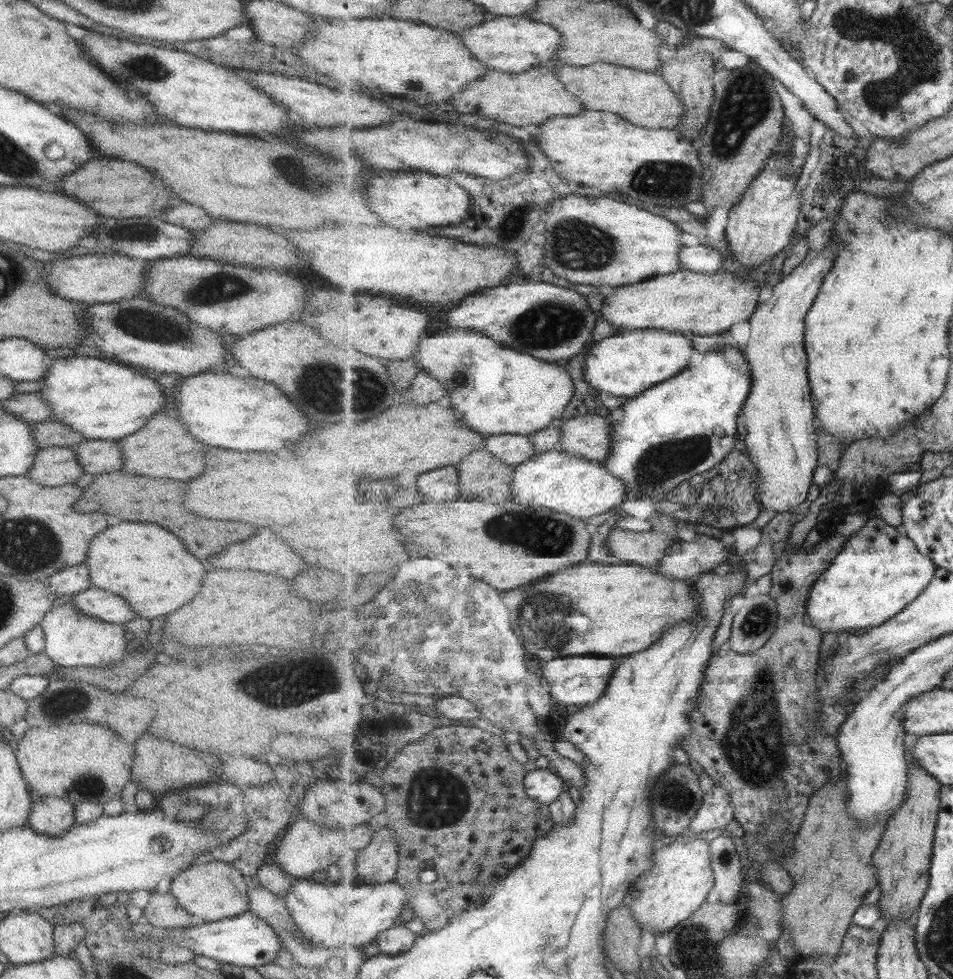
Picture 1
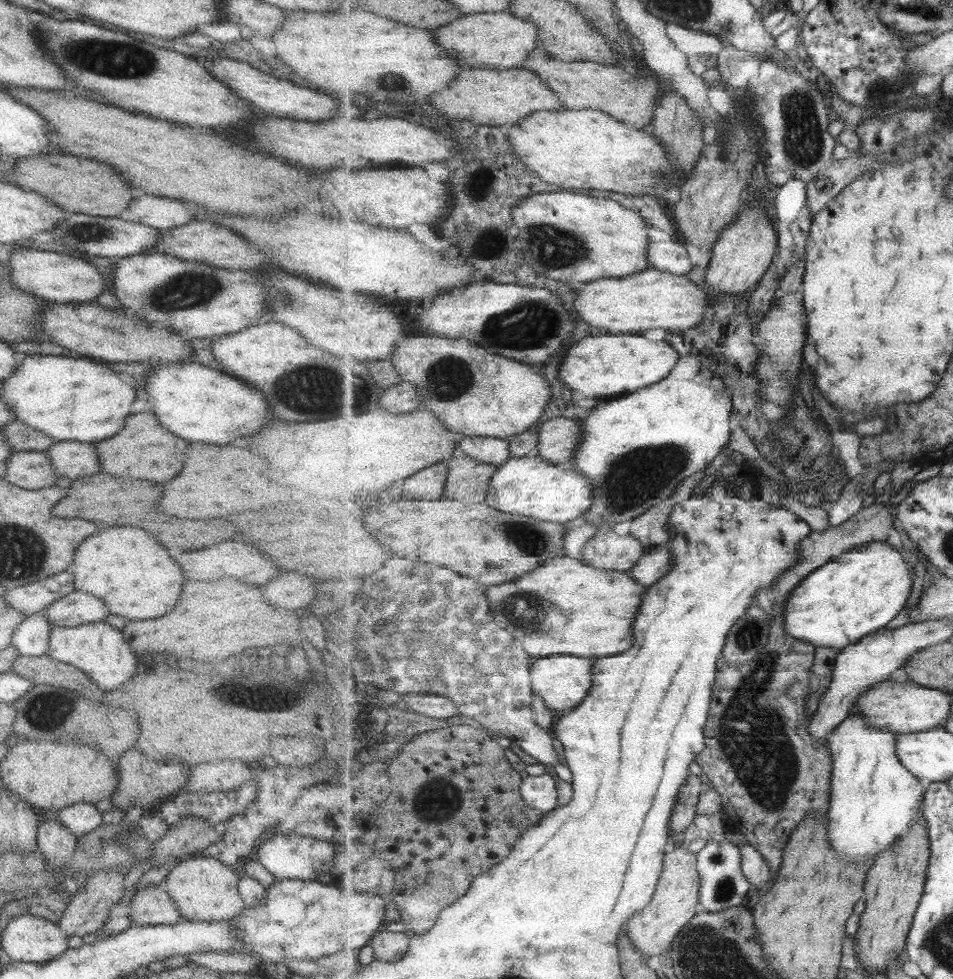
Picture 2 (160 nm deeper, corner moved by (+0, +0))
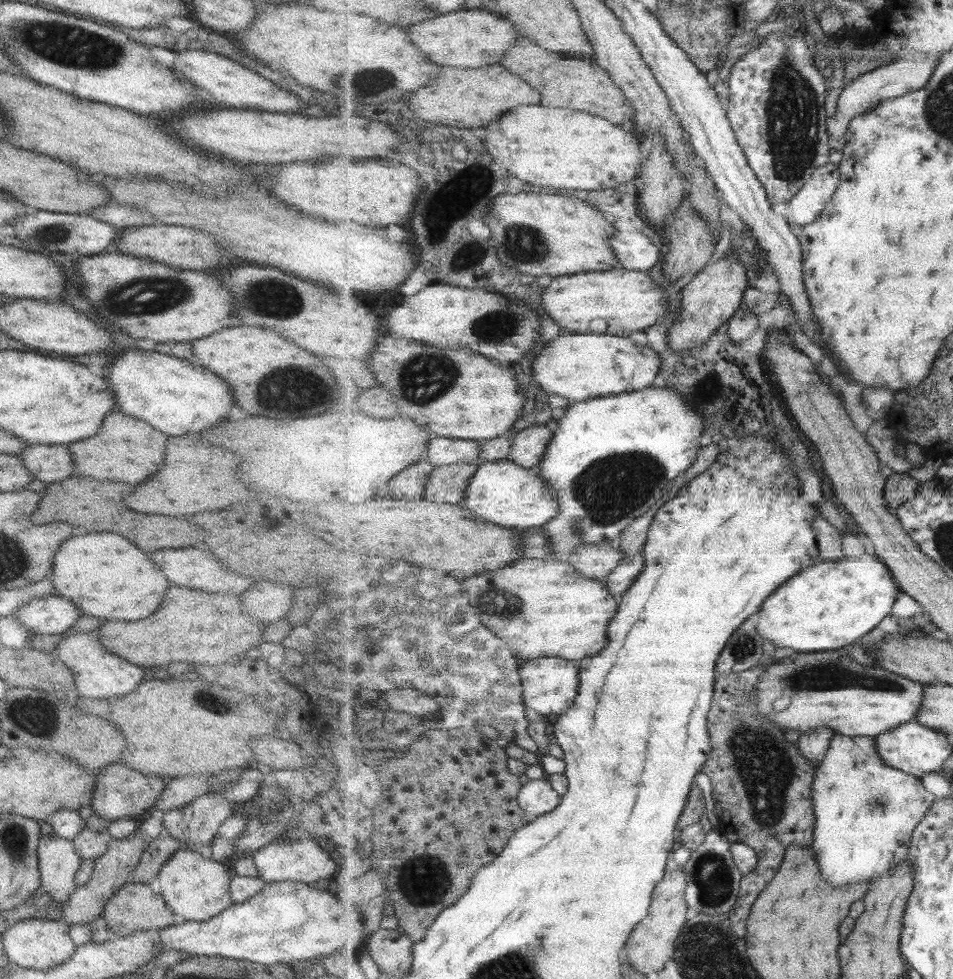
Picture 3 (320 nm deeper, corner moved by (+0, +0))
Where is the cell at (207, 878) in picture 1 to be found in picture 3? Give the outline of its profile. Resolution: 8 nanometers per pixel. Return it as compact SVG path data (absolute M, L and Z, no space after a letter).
M188 848L175 849L159 867L156 874L160 896L174 914L183 916L185 921L203 922L219 914L233 904L229 895L231 876L223 863L199 854Z

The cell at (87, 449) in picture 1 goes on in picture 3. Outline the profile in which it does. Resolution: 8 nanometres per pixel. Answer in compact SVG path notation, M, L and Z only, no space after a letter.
M27 445L15 455L32 478L47 484L73 474L66 445Z

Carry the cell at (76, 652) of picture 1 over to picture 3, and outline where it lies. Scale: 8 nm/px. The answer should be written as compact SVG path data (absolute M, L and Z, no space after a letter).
M94 630L75 633L61 639L54 649L54 654L71 671L75 690L78 696L83 698L111 698L111 696L131 693L145 676L144 667L135 666L116 654L107 652L97 642Z

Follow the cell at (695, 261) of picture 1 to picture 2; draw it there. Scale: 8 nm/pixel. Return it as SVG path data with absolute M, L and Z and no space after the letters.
M651 225L646 229L650 238L649 263L654 270L685 275L692 269L695 264L678 236L671 236L669 232Z

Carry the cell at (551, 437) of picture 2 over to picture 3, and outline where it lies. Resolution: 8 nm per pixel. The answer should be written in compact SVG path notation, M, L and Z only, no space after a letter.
M543 424L521 429L512 442L508 460L525 468L537 469L545 456L553 433Z

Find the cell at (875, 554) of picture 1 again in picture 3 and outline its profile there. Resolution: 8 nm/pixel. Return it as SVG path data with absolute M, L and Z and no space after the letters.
M864 553L859 557L844 557L813 564L810 569L796 574L784 582L760 607L754 617L757 632L777 648L792 648L798 652L819 652L837 650L853 644L855 640L869 634L877 624L893 610L897 590L900 586L894 580L888 566L875 554Z

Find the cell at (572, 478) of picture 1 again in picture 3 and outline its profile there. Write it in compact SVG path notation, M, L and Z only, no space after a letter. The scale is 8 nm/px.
M508 459L479 465L462 505L469 512L475 512L480 520L519 530L542 527L559 512L556 494L540 476L539 470L519 466Z

